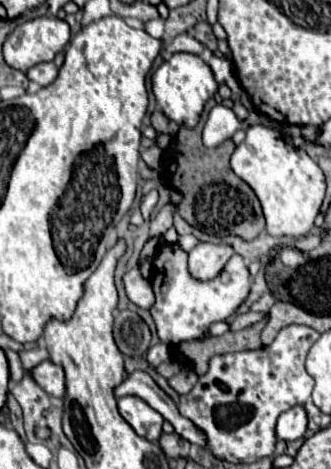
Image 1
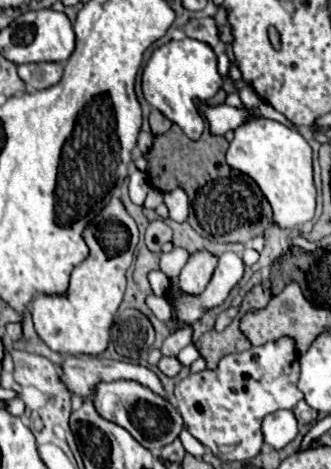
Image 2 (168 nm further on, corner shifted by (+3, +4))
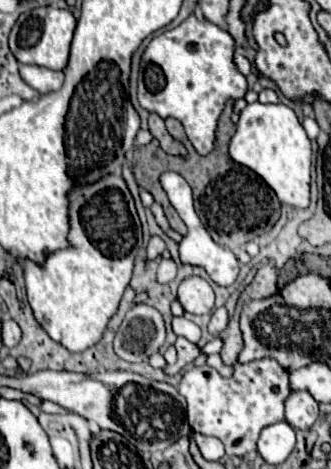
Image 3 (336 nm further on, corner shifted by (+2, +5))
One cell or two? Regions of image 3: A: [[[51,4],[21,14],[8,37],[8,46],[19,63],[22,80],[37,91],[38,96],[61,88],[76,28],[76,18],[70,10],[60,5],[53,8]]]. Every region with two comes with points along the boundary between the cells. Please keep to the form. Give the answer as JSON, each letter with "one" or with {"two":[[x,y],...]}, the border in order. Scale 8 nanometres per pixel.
{"A":{"two":[[19,65],[23,63],[34,64],[63,71]]}}

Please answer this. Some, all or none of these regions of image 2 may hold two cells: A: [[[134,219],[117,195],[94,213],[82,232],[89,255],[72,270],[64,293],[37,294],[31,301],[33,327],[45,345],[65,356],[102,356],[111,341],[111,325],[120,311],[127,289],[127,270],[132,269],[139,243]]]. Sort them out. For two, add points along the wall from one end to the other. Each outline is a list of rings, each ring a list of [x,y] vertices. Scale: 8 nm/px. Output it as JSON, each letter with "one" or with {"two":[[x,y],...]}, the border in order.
{"A":"one"}

